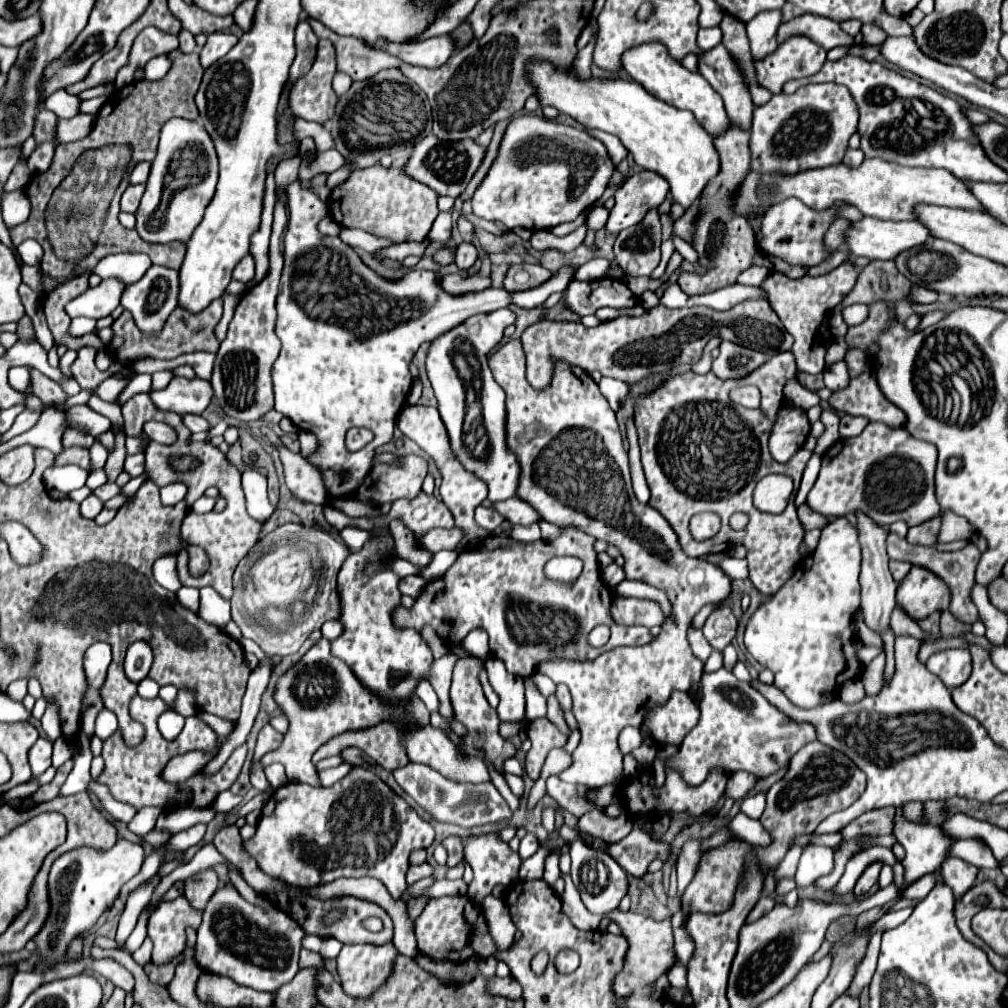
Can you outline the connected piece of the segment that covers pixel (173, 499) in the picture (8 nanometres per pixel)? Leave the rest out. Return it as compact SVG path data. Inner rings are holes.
M174 482L170 486L160 488L160 500L164 506L174 506L186 498L186 492L188 492L188 486L184 486L182 482Z

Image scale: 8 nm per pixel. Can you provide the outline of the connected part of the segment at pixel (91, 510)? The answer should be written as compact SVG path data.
M90 494L82 504L80 504L80 510L82 510L82 516L86 518L96 518L96 514L104 508L104 504L100 502L100 498L96 498L94 494Z

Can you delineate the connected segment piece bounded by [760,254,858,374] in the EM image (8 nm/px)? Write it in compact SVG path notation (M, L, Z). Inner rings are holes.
M851 254L850 257L849 260L842 263L842 266L838 266L822 276L804 276L798 280L790 280L786 276L782 276L780 272L770 272L766 276L766 280L760 284L760 288L768 294L768 298L766 298L768 304L778 314L784 328L794 336L794 346L790 352L796 358L798 372L820 374L824 370L824 356L830 346L828 314L842 302L842 298L848 294L848 290L852 290L852 286L856 284L856 278L858 278L858 270L853 266ZM820 330L822 330L822 334L820 334ZM818 338L820 338L820 342L816 342ZM816 348L818 348L818 352L822 348L822 358L814 358Z

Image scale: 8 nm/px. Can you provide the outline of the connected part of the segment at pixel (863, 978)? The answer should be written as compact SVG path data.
M882 932L880 934L872 934L870 944L868 944L868 950L866 950L866 956L864 956L864 960L860 962L860 966L856 970L856 976L852 980L852 986L848 988L848 994L852 994L854 998L858 998L860 996L860 990L864 986L868 986L870 980L872 980L872 974L876 970L878 952L880 952L880 936L882 936Z

